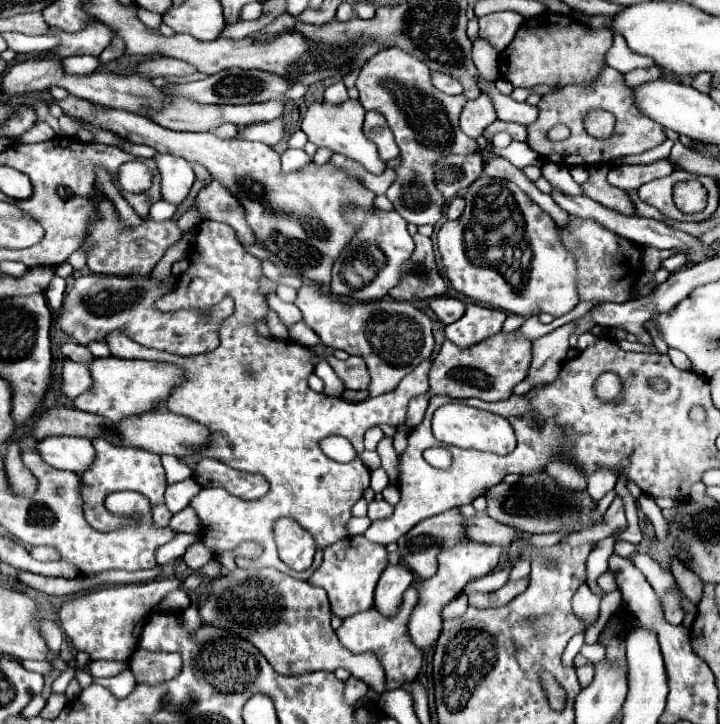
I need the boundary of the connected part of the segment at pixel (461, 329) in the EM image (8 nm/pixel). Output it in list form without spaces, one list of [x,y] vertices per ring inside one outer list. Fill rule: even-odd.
[[[468,303],[464,317],[446,325],[444,335],[458,347],[470,347],[496,335],[502,329],[504,319],[506,319],[504,311],[482,307],[478,303]]]

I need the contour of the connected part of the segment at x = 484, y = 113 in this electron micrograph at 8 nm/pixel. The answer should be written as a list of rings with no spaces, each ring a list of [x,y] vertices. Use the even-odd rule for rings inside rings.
[[[484,91],[478,99],[474,101],[466,101],[462,113],[460,113],[460,129],[476,139],[478,135],[482,135],[482,131],[492,125],[496,121],[496,111],[494,111],[494,103],[490,99],[490,95]]]

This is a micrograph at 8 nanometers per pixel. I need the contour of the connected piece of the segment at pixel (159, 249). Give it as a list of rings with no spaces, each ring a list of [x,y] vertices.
[[[100,197],[100,209],[98,219],[92,223],[90,233],[86,239],[94,243],[94,247],[88,251],[88,269],[92,273],[100,275],[148,275],[156,263],[162,259],[164,251],[174,245],[182,237],[182,231],[178,229],[176,221],[162,221],[156,223],[152,219],[144,219],[138,227],[124,227],[120,223],[120,217],[112,205],[110,199]]]

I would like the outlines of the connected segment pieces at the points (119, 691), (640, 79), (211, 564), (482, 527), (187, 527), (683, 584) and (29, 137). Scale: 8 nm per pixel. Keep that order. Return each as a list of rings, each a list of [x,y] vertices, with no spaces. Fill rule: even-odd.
[[[124,669],[124,671],[120,671],[118,675],[114,675],[110,679],[94,679],[94,683],[110,689],[116,697],[128,697],[130,691],[136,685],[136,679],[134,679],[134,675],[132,675],[130,669]]]
[[[656,67],[636,69],[636,71],[630,71],[630,73],[624,75],[624,85],[636,87],[636,85],[642,85],[642,83],[648,83],[648,81],[654,81],[654,79],[656,79]]]
[[[208,561],[202,569],[200,569],[200,575],[202,577],[208,577],[208,579],[218,579],[222,575],[222,565],[218,561]]]
[[[468,517],[466,533],[472,541],[500,545],[500,547],[508,547],[512,541],[516,541],[522,535],[522,531],[518,531],[510,525],[502,525],[502,523],[494,521],[492,517]]]
[[[186,507],[182,513],[176,513],[170,521],[172,531],[184,531],[184,533],[200,533],[200,519],[196,517],[196,511],[192,507]]]
[[[677,558],[672,559],[670,570],[684,596],[697,605],[704,595],[702,580],[692,571],[686,569]]]
[[[38,121],[30,131],[26,131],[24,135],[20,135],[16,139],[16,143],[42,143],[42,141],[50,141],[54,137],[54,129],[44,123],[44,121]]]

